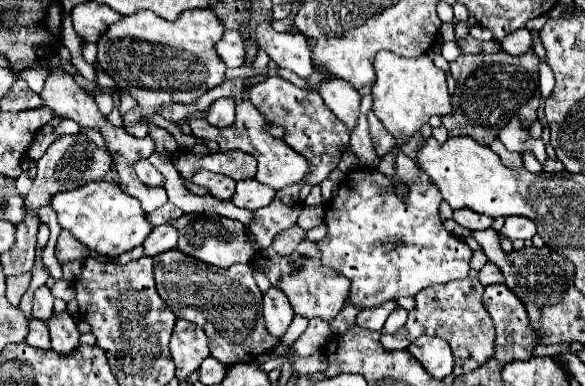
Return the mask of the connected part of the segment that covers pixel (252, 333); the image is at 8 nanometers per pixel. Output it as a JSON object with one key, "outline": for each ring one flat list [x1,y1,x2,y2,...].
{"outline":[[167,250,165,254,157,254,153,258,155,268,155,282,159,296,169,304,173,314,177,318,185,318,189,322,199,324,207,338,209,338,209,350,211,356,215,356,223,364,237,364,237,362,249,362,257,360,261,354,269,354,277,348,281,338,273,338,263,322,263,306,261,306,261,290,251,274,251,264,233,264,231,268,217,268,209,266,205,262,197,262,197,258,189,258,187,254,181,254,179,250]]}

